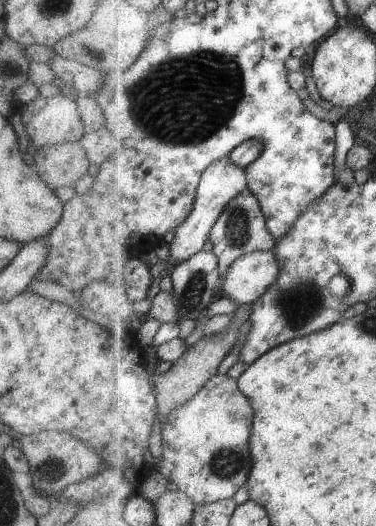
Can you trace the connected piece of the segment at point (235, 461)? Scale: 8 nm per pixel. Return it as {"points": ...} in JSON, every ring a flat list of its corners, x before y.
{"points":[[218,373,189,403,169,413,167,421,161,426,161,457,151,468,161,473,167,480,173,481,178,489,184,491,196,504,229,499,243,487,243,483,248,483,253,469,253,455,249,445,253,419,255,419,253,401,241,391,238,379]]}

